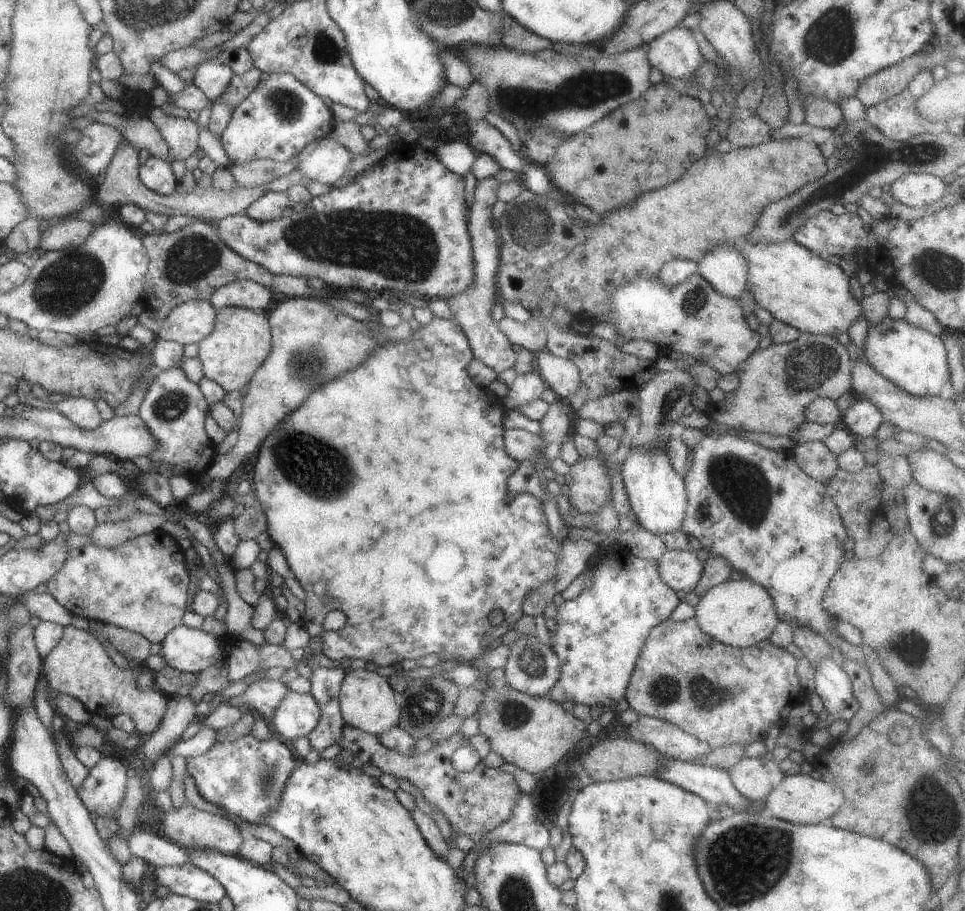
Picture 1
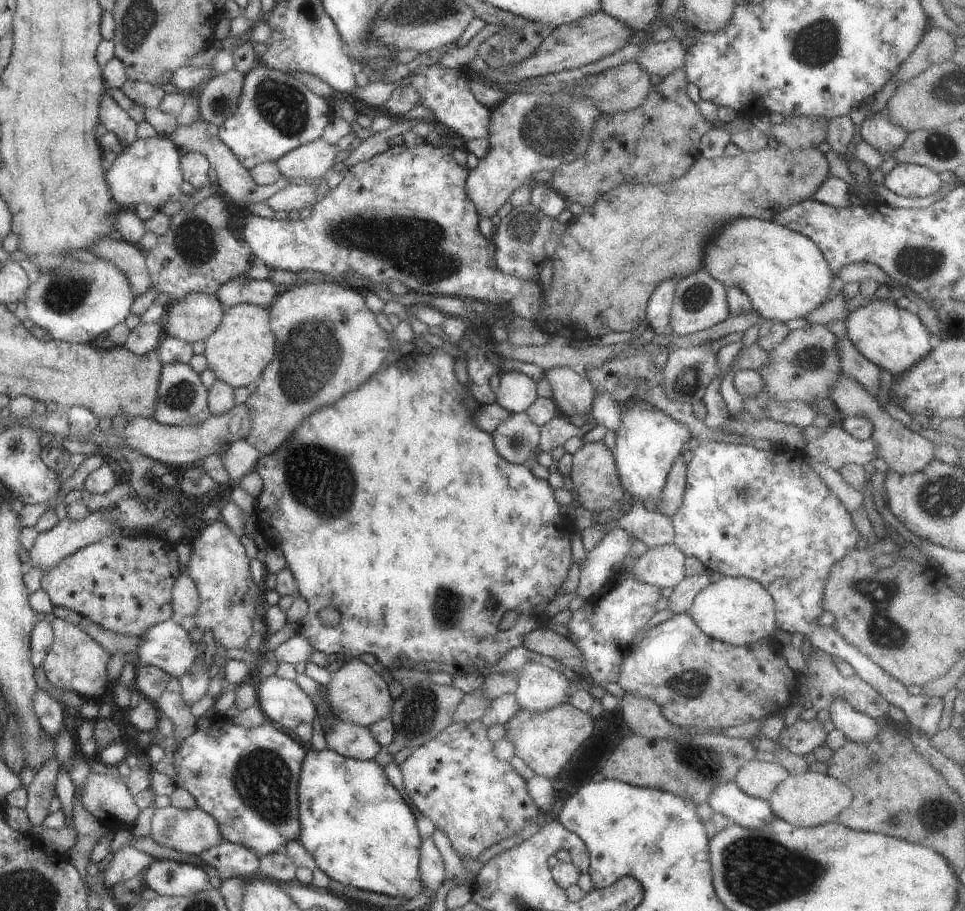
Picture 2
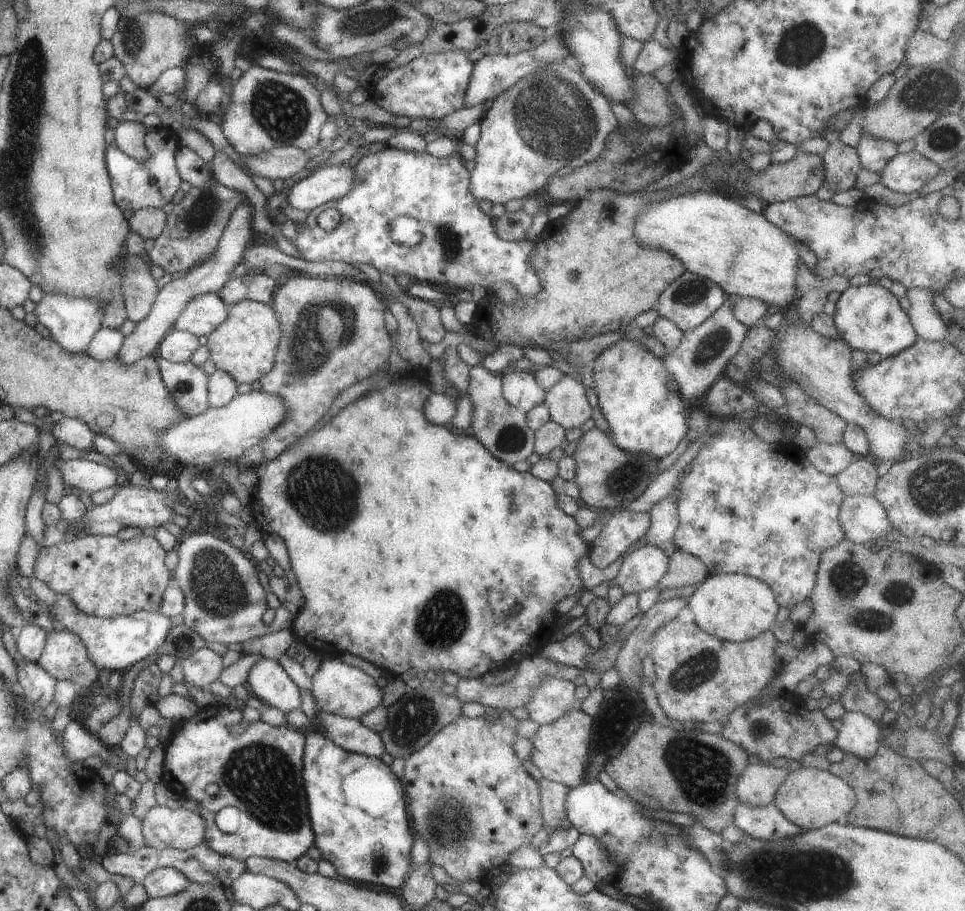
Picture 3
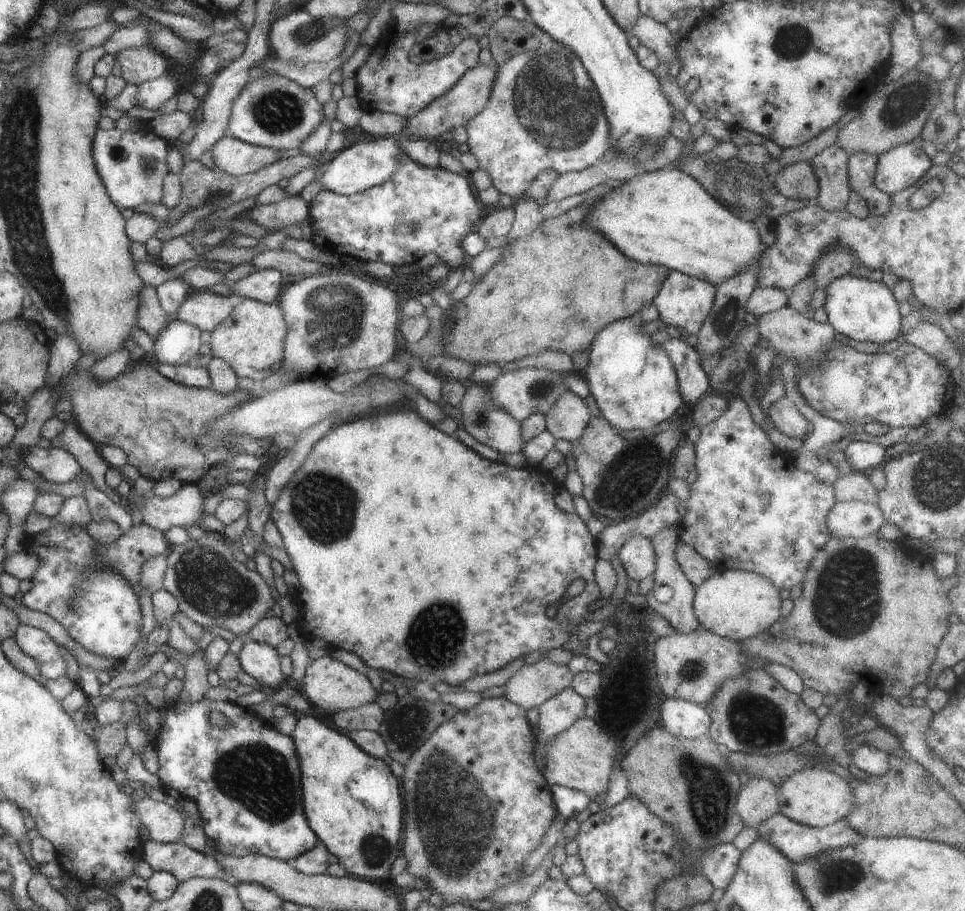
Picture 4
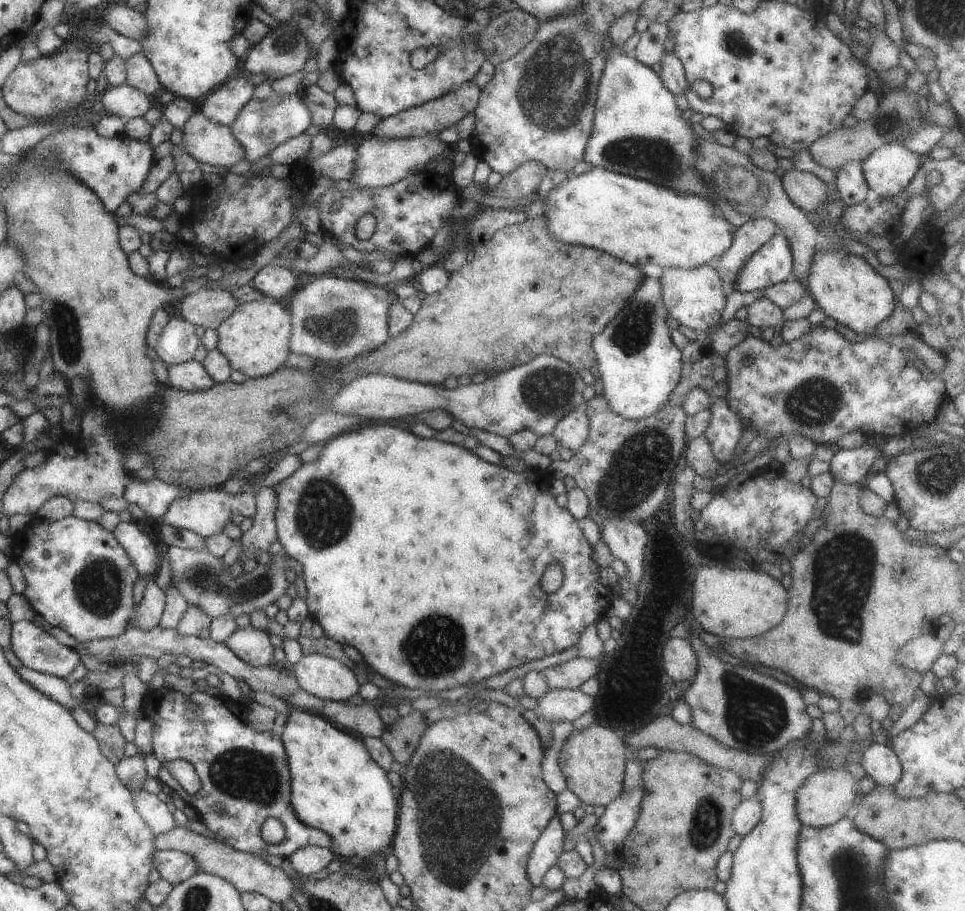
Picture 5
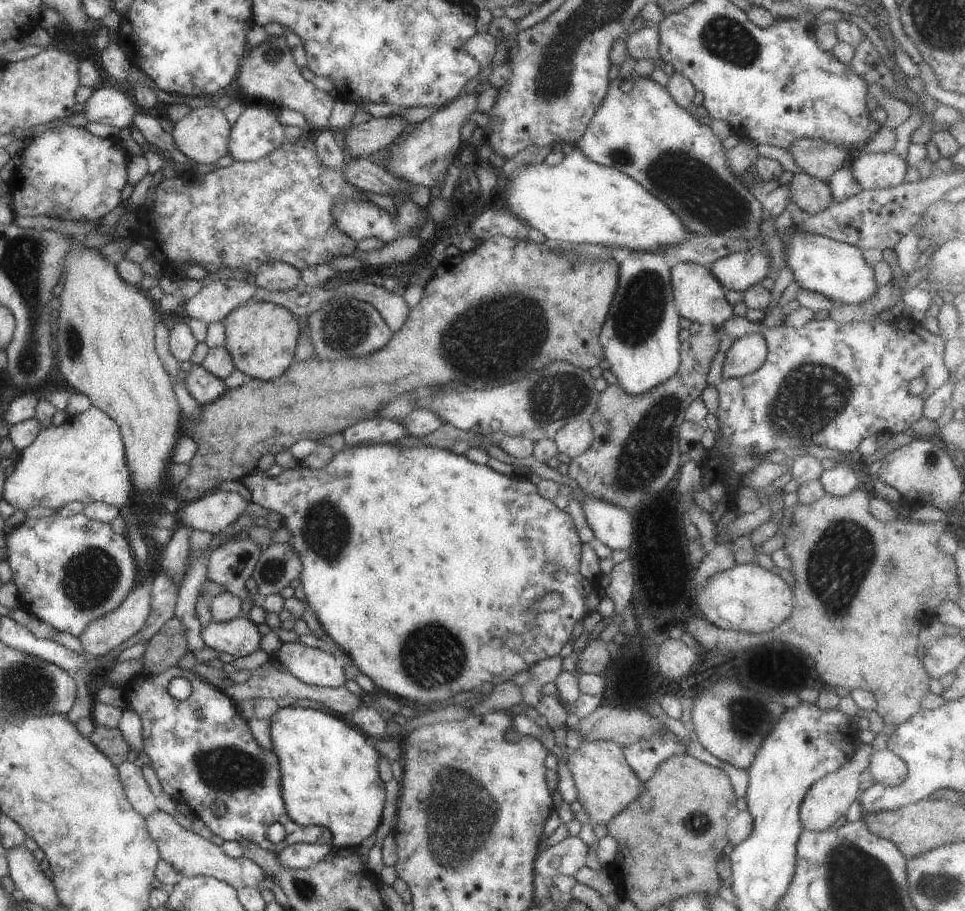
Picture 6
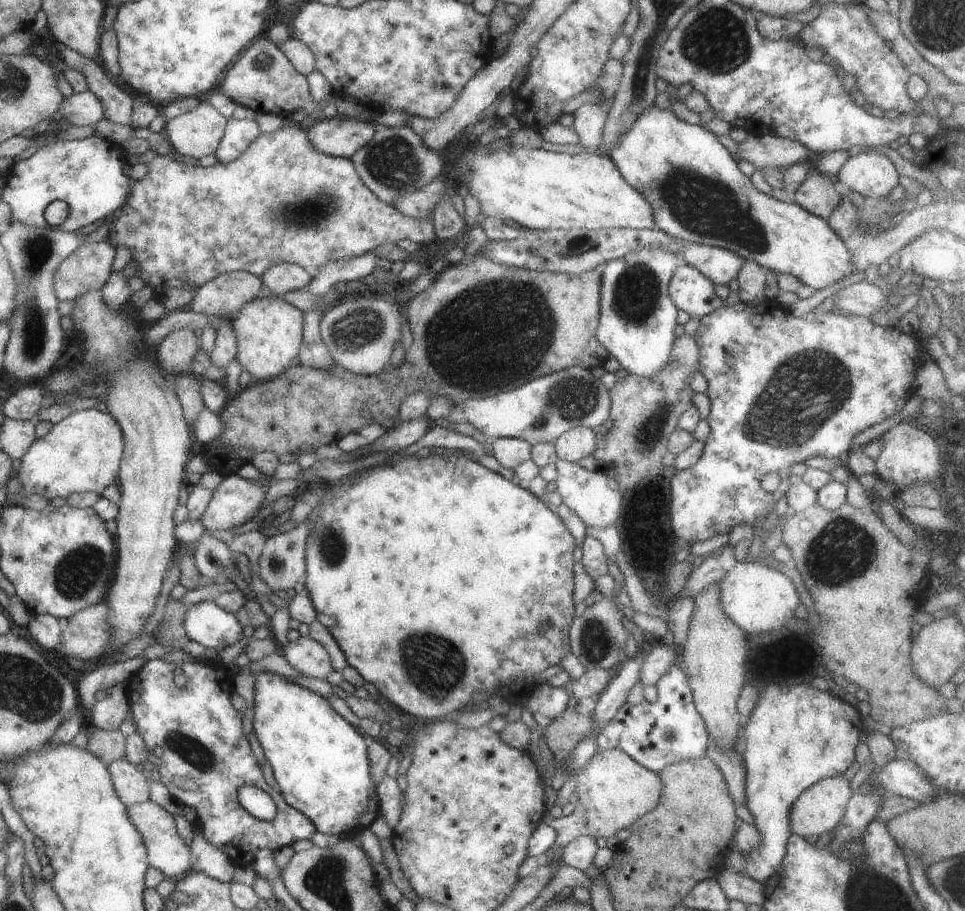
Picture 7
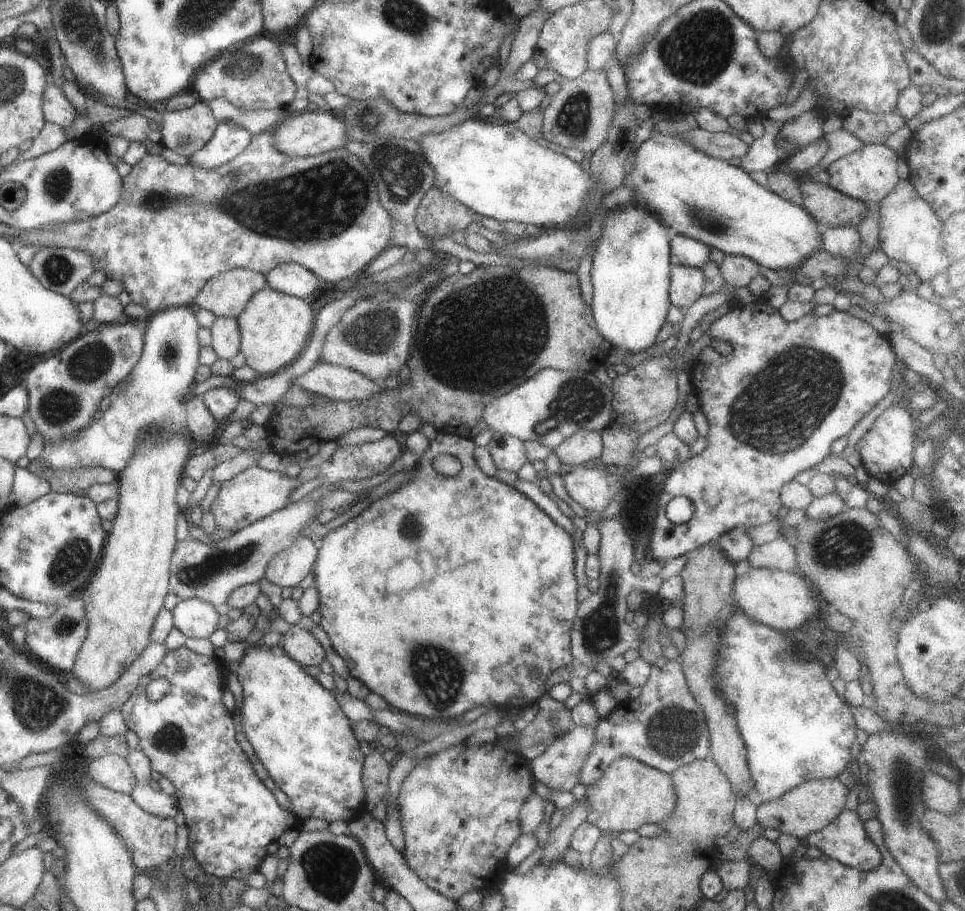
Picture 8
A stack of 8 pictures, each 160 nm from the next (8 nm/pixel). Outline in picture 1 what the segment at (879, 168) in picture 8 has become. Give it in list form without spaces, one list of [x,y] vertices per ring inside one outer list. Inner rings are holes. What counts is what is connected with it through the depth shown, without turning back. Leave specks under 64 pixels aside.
[[[908,173],[889,186],[894,202],[913,209],[937,206],[947,195],[945,184],[931,174]]]

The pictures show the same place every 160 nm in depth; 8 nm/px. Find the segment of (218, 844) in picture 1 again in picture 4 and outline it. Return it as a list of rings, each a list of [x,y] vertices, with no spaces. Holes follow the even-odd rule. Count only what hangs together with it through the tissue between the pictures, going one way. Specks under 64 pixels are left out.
[[[147,796],[134,804],[134,811],[144,832],[143,839],[160,843],[177,842],[184,823],[178,810]]]

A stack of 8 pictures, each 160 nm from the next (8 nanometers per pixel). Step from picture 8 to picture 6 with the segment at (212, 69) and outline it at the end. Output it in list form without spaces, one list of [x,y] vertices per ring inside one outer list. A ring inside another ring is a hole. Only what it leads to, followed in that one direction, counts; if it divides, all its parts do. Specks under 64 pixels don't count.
[[[268,36],[259,45],[248,48],[239,61],[233,87],[239,93],[243,104],[246,99],[251,104],[258,104],[273,111],[280,108],[295,110],[304,116],[308,129],[326,130],[334,102],[322,90],[317,90],[311,81],[306,81],[301,76],[286,42],[284,36]]]

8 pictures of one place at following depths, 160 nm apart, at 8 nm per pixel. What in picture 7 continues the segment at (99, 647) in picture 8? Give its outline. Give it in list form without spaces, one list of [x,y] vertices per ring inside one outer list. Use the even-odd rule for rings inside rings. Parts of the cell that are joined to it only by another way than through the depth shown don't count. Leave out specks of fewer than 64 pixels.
[[[98,289],[90,290],[84,292],[81,296],[77,297],[73,301],[70,301],[71,320],[73,320],[73,328],[75,330],[79,330],[83,336],[85,336],[85,350],[83,350],[83,360],[82,363],[89,362],[89,364],[95,364],[95,368],[97,368],[97,375],[94,375],[94,380],[101,380],[103,383],[107,384],[109,387],[109,393],[107,395],[103,395],[102,400],[106,404],[106,412],[110,414],[116,420],[116,423],[119,425],[121,429],[124,447],[122,450],[122,455],[120,456],[120,463],[118,466],[118,473],[116,478],[116,484],[119,489],[119,501],[116,502],[118,506],[117,514],[115,515],[114,521],[116,526],[115,539],[114,544],[116,546],[116,563],[114,564],[114,575],[112,576],[112,581],[108,586],[107,592],[105,593],[104,599],[102,603],[106,605],[107,610],[110,613],[107,613],[106,616],[106,624],[110,627],[112,631],[112,637],[108,642],[108,645],[104,648],[105,654],[97,660],[98,663],[115,663],[114,656],[116,652],[121,650],[121,647],[128,643],[131,639],[136,639],[138,637],[137,634],[141,632],[143,628],[143,624],[145,624],[147,618],[152,613],[155,602],[157,602],[157,596],[159,596],[159,590],[161,590],[161,582],[163,582],[163,578],[167,575],[169,562],[174,558],[175,552],[177,552],[178,541],[173,537],[173,528],[175,528],[175,524],[173,523],[172,514],[175,508],[178,505],[178,494],[179,490],[181,490],[181,484],[186,483],[185,478],[187,473],[185,472],[185,464],[190,460],[190,448],[193,441],[193,433],[191,432],[191,427],[184,421],[182,415],[182,408],[176,394],[164,388],[165,384],[165,376],[162,370],[156,365],[156,361],[154,360],[154,354],[152,349],[139,346],[142,344],[140,337],[138,336],[139,328],[135,326],[133,323],[133,314],[131,318],[126,313],[126,310],[121,312],[118,307],[117,309],[110,309],[105,306],[105,303],[100,299],[100,292]],[[141,350],[145,350],[145,352],[149,352],[151,354],[151,360],[149,358],[145,358],[143,354],[141,354]]]

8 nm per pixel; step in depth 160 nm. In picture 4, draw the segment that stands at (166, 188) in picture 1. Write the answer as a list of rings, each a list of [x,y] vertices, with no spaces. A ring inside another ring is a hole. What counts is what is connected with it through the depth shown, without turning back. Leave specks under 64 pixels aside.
[[[147,125],[136,132],[121,131],[116,127],[109,130],[97,128],[92,136],[91,152],[93,164],[109,200],[118,209],[133,209],[142,202],[160,202],[163,177],[168,173],[165,155],[167,150],[169,150],[170,145],[171,144],[169,144],[164,138],[158,137]],[[145,159],[150,159],[152,161],[153,169],[148,169]]]

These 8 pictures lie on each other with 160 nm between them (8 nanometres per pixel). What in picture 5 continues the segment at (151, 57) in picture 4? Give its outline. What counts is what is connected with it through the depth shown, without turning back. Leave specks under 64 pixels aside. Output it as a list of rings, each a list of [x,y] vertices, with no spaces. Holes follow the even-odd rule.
[[[134,53],[124,60],[126,70],[125,84],[142,90],[146,95],[153,96],[160,84],[147,57],[143,53]]]

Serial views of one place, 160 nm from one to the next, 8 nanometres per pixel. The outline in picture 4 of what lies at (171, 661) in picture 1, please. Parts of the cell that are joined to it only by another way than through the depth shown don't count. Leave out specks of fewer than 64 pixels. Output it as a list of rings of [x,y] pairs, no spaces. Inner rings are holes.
[[[55,523],[36,535],[23,537],[22,542],[24,552],[35,555],[39,562],[30,580],[32,587],[21,594],[20,599],[25,607],[48,614],[65,628],[67,634],[79,646],[90,653],[114,658],[116,661],[122,661],[136,642],[144,639],[140,634],[140,604],[137,593],[126,578],[100,563],[105,544],[93,539],[86,528],[80,525]]]

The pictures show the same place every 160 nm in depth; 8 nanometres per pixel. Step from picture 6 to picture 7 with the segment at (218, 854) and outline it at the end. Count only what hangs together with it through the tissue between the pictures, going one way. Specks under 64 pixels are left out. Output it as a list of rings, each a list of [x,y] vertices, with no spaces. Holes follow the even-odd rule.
[[[149,800],[123,806],[134,829],[140,834],[145,847],[146,861],[149,867],[159,870],[164,878],[168,880],[179,876],[179,874],[183,874],[185,870],[191,869],[188,846],[183,844],[183,840],[179,838],[175,831],[173,815],[170,815],[166,810],[163,810],[159,805]]]

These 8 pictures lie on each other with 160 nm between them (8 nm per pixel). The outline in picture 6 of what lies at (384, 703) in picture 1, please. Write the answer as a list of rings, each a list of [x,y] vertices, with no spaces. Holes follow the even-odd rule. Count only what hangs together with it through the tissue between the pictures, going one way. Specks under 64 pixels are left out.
[[[297,641],[281,642],[277,660],[291,676],[306,685],[335,688],[345,681],[343,668],[334,655]]]

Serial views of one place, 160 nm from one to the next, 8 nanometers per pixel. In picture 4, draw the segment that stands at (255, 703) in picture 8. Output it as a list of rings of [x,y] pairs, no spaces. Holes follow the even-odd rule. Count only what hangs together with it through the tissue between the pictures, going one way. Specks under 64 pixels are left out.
[[[313,716],[297,717],[292,738],[296,757],[300,770],[300,791],[302,794],[302,809],[307,821],[309,830],[317,837],[317,842],[321,843],[329,854],[333,854],[338,862],[343,864],[347,875],[365,879],[366,881],[387,883],[390,881],[389,867],[400,854],[400,836],[403,825],[402,798],[399,790],[399,780],[390,775],[388,765],[382,760],[373,758],[365,754],[361,749],[353,744],[353,741],[333,728],[325,727],[323,722]],[[373,764],[373,770],[377,770],[379,778],[387,782],[387,800],[383,806],[377,810],[373,806],[365,806],[365,802],[357,802],[349,790],[347,782],[351,780],[353,774],[365,772]]]

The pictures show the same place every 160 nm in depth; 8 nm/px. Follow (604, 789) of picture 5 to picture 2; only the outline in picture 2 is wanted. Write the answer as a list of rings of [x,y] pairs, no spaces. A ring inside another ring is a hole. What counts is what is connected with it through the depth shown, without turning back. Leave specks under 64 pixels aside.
[[[567,702],[539,714],[518,708],[504,725],[506,733],[502,738],[513,744],[514,755],[521,758],[535,774],[550,780],[561,772],[573,752],[586,738],[590,738],[593,730],[593,720],[589,712],[577,710]]]

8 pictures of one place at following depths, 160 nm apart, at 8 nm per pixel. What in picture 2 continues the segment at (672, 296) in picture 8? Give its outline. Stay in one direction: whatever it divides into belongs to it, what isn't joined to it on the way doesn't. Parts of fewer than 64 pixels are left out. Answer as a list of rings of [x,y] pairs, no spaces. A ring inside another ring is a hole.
[[[703,268],[680,278],[676,282],[670,306],[672,333],[683,336],[698,330],[708,329],[713,324],[717,324],[717,322],[721,322],[729,316],[725,289],[720,282],[709,276]]]

